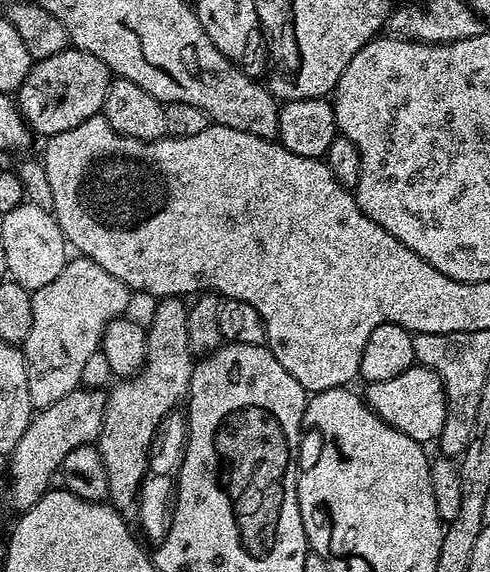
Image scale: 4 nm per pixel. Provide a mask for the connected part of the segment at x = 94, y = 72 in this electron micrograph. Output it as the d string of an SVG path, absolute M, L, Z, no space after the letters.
M68 49L38 60L17 92L17 106L23 120L36 136L50 137L74 129L81 121L100 114L111 87L113 72L93 53Z

